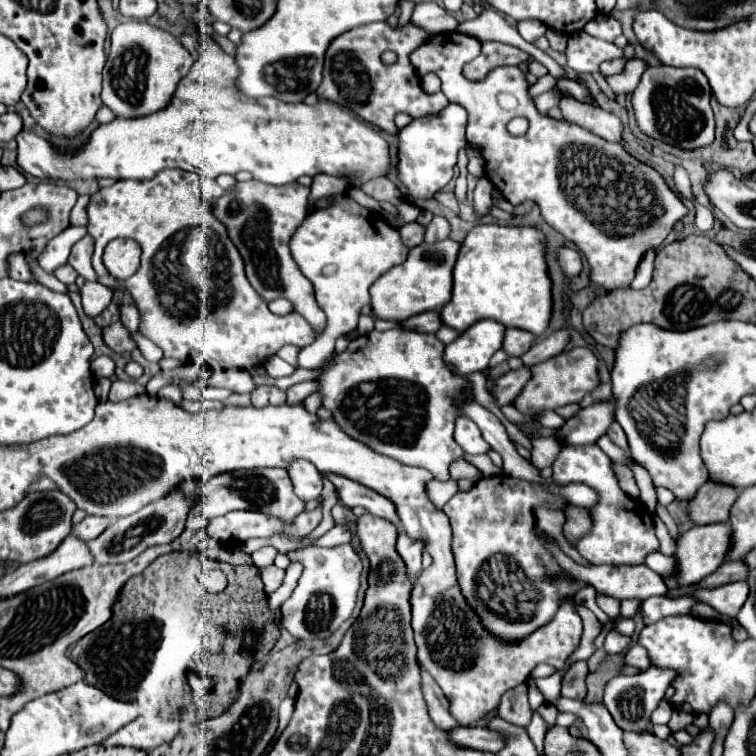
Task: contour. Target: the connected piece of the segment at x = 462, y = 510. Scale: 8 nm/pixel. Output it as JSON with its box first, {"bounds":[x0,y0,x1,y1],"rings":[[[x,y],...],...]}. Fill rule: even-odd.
{"bounds":[444,474,584,644],"rings":[[[500,474],[500,476],[492,476],[492,478],[482,478],[482,480],[476,482],[468,492],[458,492],[456,496],[452,496],[452,500],[444,506],[444,514],[450,518],[450,526],[452,526],[452,552],[454,552],[454,558],[456,558],[460,590],[462,590],[462,594],[464,594],[464,598],[466,598],[466,602],[470,604],[470,608],[474,608],[474,612],[476,612],[478,618],[482,620],[482,626],[484,626],[494,638],[498,638],[498,640],[502,640],[502,642],[506,642],[506,644],[516,644],[518,640],[524,640],[526,636],[530,636],[530,632],[534,632],[534,630],[546,626],[546,624],[554,618],[554,614],[556,614],[556,610],[558,610],[558,606],[560,606],[560,598],[572,596],[572,594],[576,594],[576,592],[584,586],[584,582],[568,582],[568,580],[562,580],[562,578],[560,578],[560,566],[558,566],[558,562],[552,558],[552,554],[550,554],[550,552],[542,546],[542,542],[538,540],[538,536],[536,536],[534,508],[540,506],[540,504],[542,504],[542,506],[550,506],[550,508],[562,508],[562,506],[564,506],[564,500],[562,500],[562,498],[554,498],[552,494],[548,494],[548,492],[546,492],[544,488],[540,488],[538,484],[530,484],[530,482],[516,480],[516,478],[510,478],[510,476]],[[488,558],[492,558],[492,582],[488,580],[486,586],[484,586],[484,582],[482,582],[482,564],[488,562]],[[482,586],[484,586],[484,590],[488,592],[488,596],[486,596],[484,600],[478,598],[478,594],[482,592]]]}

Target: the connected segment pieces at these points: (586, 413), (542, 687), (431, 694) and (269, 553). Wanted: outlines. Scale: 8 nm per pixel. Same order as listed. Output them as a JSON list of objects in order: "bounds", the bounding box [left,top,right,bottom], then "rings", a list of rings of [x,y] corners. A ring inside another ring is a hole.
[{"bounds":[556,402,614,446],"rings":[[[598,402],[582,408],[576,416],[568,418],[562,428],[556,430],[560,442],[570,446],[596,444],[614,422],[614,402]]]},{"bounds":[530,672,562,702],"rings":[[[556,672],[548,676],[548,678],[532,678],[530,676],[530,684],[534,684],[546,698],[546,702],[556,702],[560,698],[560,680],[562,680],[562,674]]]},{"bounds":[420,668,458,730],"rings":[[[424,668],[420,670],[420,674],[422,674],[422,694],[424,694],[424,700],[428,704],[428,714],[430,714],[432,722],[442,730],[456,728],[458,722],[450,716],[448,700],[444,698],[440,686],[434,682],[434,678]]]},{"bounds":[251,545,277,567],"rings":[[[266,545],[252,553],[251,558],[257,567],[264,567],[272,565],[277,554],[275,547]]]}]

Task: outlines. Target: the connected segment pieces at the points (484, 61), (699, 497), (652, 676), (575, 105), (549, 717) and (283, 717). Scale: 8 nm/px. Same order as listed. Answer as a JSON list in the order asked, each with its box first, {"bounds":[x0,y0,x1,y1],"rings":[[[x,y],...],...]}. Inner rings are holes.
[{"bounds":[464,42,530,80],"rings":[[[482,42],[480,56],[464,66],[464,76],[470,80],[480,80],[496,66],[518,66],[528,58],[530,56],[516,46],[504,42]]]},{"bounds":[688,482,738,524],"rings":[[[706,482],[696,496],[688,502],[688,516],[694,524],[716,524],[716,522],[728,522],[728,512],[734,500],[738,498],[738,492],[730,486],[716,486],[712,482]]]},{"bounds":[604,666,676,732],"rings":[[[650,666],[644,672],[632,674],[632,676],[616,676],[604,688],[604,706],[608,708],[614,722],[624,732],[644,732],[646,726],[650,724],[652,712],[658,708],[658,702],[664,698],[664,692],[670,686],[674,676],[676,676],[674,672],[654,668],[654,666]]]},{"bounds":[558,96,623,142],"rings":[[[562,96],[558,106],[560,106],[566,122],[578,124],[578,126],[590,130],[609,142],[621,141],[623,124],[612,113],[608,113],[599,107],[586,106],[586,104],[582,104],[570,96]]]},{"bounds":[536,704,558,724],"rings":[[[542,704],[538,710],[536,710],[544,720],[546,720],[546,724],[554,724],[556,722],[556,716],[558,716],[558,708],[556,706],[552,706],[552,704]]]},{"bounds":[280,698,294,728],"rings":[[[284,698],[280,704],[280,728],[284,728],[294,712],[294,698]]]}]

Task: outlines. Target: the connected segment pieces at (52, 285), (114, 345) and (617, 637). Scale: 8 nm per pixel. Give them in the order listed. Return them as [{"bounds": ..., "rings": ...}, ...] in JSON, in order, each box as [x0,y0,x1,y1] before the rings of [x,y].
[{"bounds":[25,254,68,293],"rings":[[[26,254],[25,257],[32,268],[32,272],[36,280],[39,283],[47,286],[51,290],[54,290],[54,292],[68,293],[66,285],[60,282],[54,275],[50,275],[47,272],[45,272],[39,266],[37,260],[32,259],[29,254]]]},{"bounds":[102,322,136,354],"rings":[[[114,322],[102,330],[106,346],[116,354],[126,354],[136,348],[136,344],[130,338],[130,332],[122,326],[122,322]]]},{"bounds":[604,630,630,654],"rings":[[[608,630],[606,640],[604,640],[604,650],[606,650],[608,654],[620,654],[620,652],[624,652],[628,646],[630,646],[630,638],[628,638],[628,636],[618,634],[616,630]]]}]

